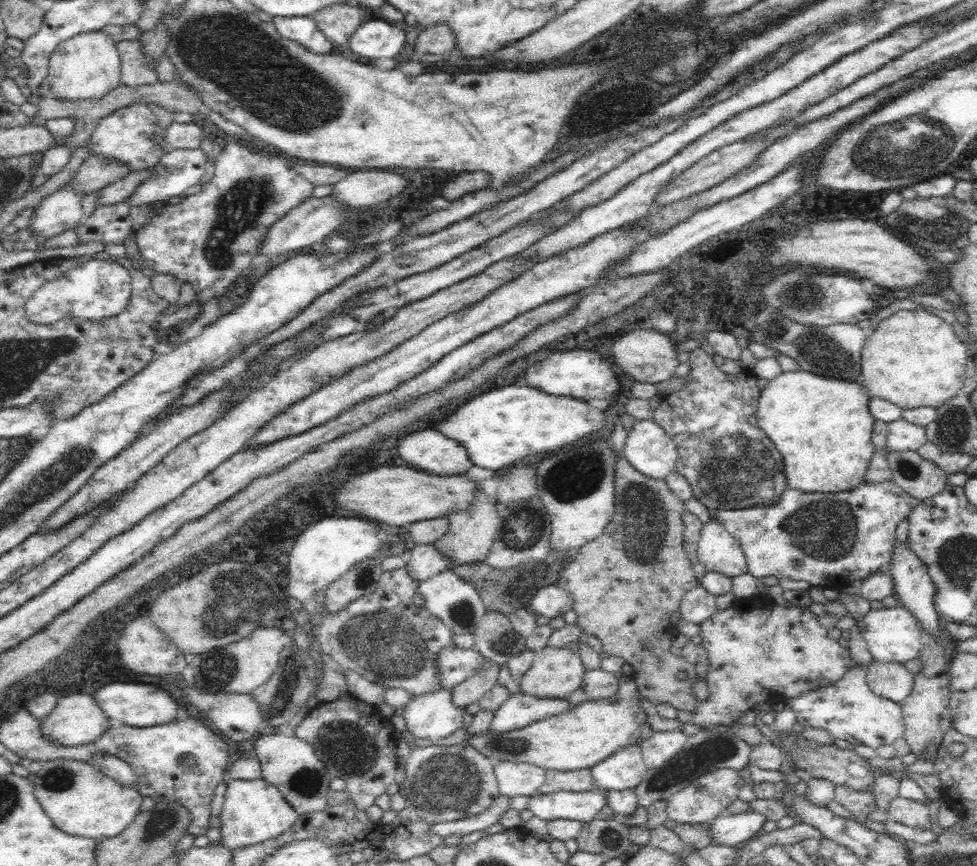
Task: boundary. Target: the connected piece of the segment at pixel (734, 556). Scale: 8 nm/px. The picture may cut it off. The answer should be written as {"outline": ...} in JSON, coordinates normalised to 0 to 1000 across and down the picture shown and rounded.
{"outline":[[[732,597],[719,605],[713,627],[714,645],[722,661],[745,666],[765,662],[765,650],[756,624],[751,622]]]}

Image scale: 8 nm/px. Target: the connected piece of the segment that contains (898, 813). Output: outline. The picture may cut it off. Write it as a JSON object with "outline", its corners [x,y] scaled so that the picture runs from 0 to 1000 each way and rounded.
{"outline":[[[919,918],[911,927],[909,940],[912,948],[926,954],[953,956],[950,932],[944,928],[943,924],[940,926]]]}

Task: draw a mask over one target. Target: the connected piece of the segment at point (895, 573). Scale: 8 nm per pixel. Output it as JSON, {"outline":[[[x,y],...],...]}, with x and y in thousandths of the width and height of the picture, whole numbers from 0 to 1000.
{"outline":[[[916,617],[916,628],[914,629],[914,635],[912,636],[912,647],[910,651],[910,663],[913,665],[918,692],[920,699],[926,701],[931,706],[937,715],[940,715],[940,719],[944,722],[944,726],[951,730],[956,737],[959,737],[959,741],[962,741],[962,712],[957,707],[956,701],[956,686],[957,678],[955,671],[953,670],[950,655],[948,651],[936,640],[936,636],[931,634],[931,628],[926,626],[922,628],[920,624],[917,622]]]}

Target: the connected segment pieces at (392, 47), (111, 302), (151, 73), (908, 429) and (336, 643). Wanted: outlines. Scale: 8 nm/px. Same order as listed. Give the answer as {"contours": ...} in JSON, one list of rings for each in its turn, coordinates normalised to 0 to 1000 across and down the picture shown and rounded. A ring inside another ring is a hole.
{"contours":[[[[393,22],[372,24],[360,39],[354,58],[375,67],[406,67],[414,51],[415,33]]],[[[100,298],[89,300],[35,336],[25,351],[27,368],[40,375],[50,375],[66,365],[92,370],[117,365],[129,356],[134,333],[131,311],[128,311],[120,300],[110,301]],[[76,351],[92,351],[92,356],[84,356],[79,361],[73,361],[76,360]]],[[[139,45],[117,48],[124,70],[124,97],[129,100],[145,100],[162,95],[159,79],[148,76],[150,68],[141,51],[143,47]]],[[[923,483],[910,487],[907,501],[907,515],[903,520],[907,527],[912,522],[939,521],[948,513],[948,498],[945,492],[938,492]]],[[[407,656],[391,663],[387,680],[356,697],[346,709],[335,709],[322,727],[322,744],[330,754],[338,755],[343,764],[360,776],[366,776],[381,789],[388,789],[394,797],[411,794],[423,806],[452,796],[452,779],[448,777],[448,754],[455,748],[465,747],[464,732],[448,714],[433,701],[425,697],[428,670],[419,665],[416,656]]]]}

